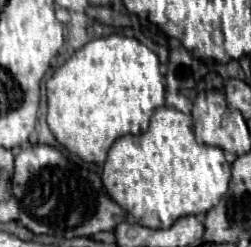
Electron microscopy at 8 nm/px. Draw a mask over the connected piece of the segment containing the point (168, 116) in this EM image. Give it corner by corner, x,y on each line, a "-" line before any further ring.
160,107
154,111
150,127
140,135
124,135
114,141
108,151
108,159
102,171
102,183
108,195
134,217
138,225
150,229
168,229
176,219
186,215
200,215
220,202
220,197
228,191
230,183
230,163
224,159
224,151
200,145
194,139
194,121
190,115
174,107

